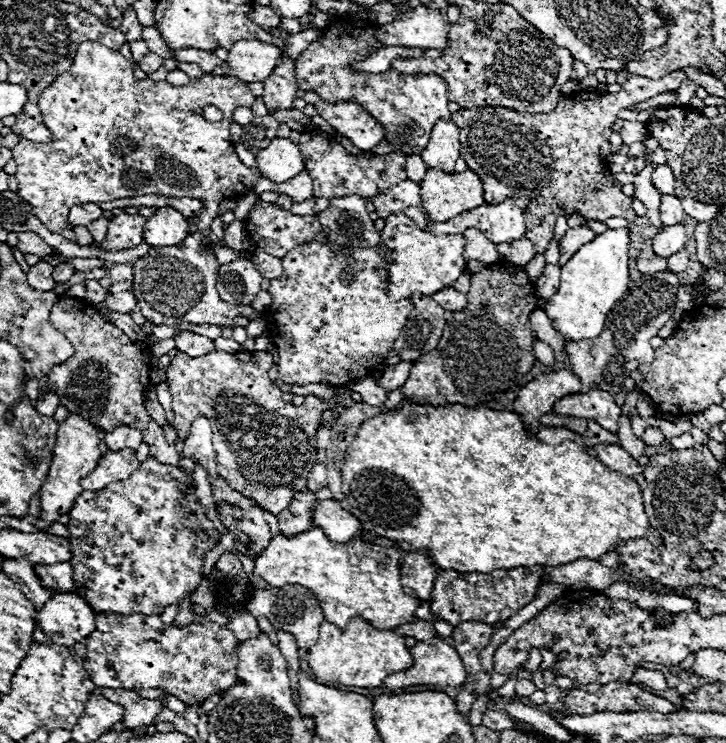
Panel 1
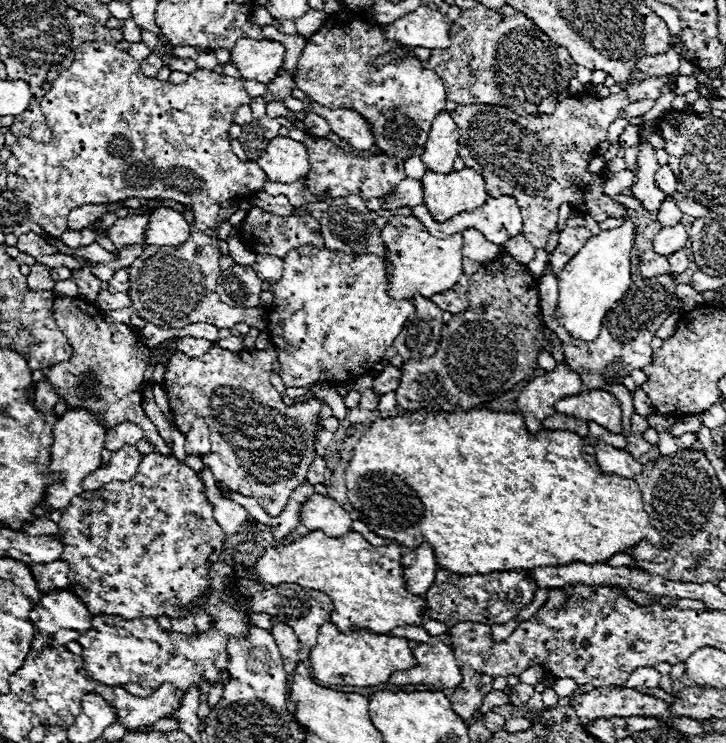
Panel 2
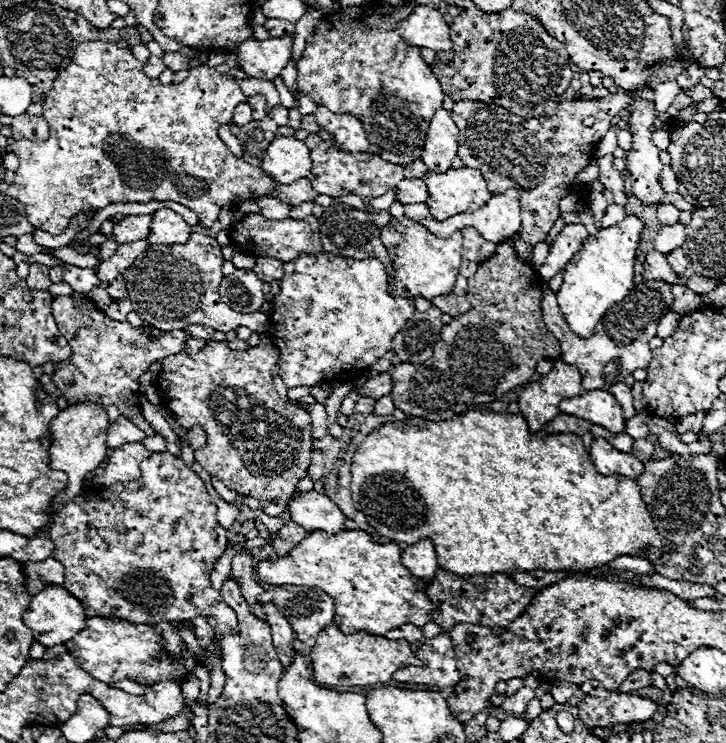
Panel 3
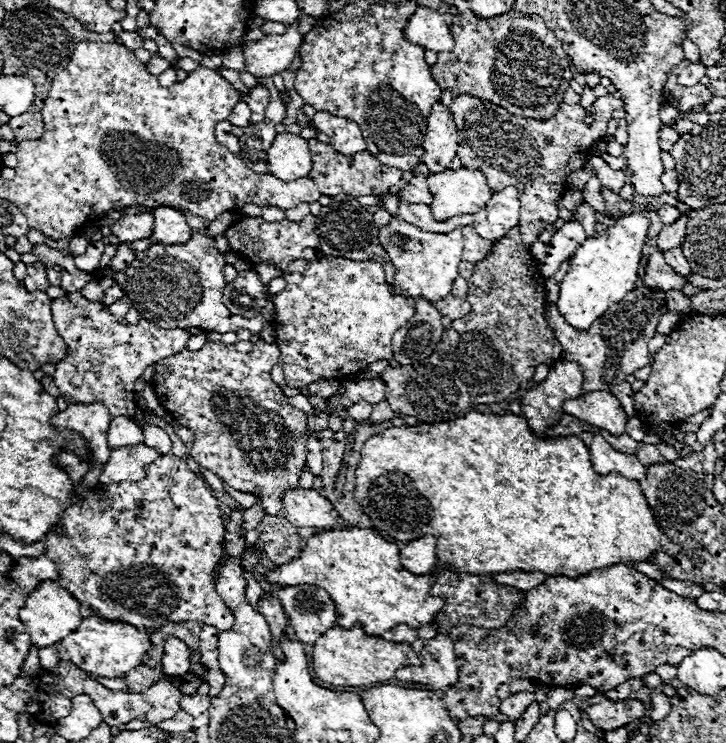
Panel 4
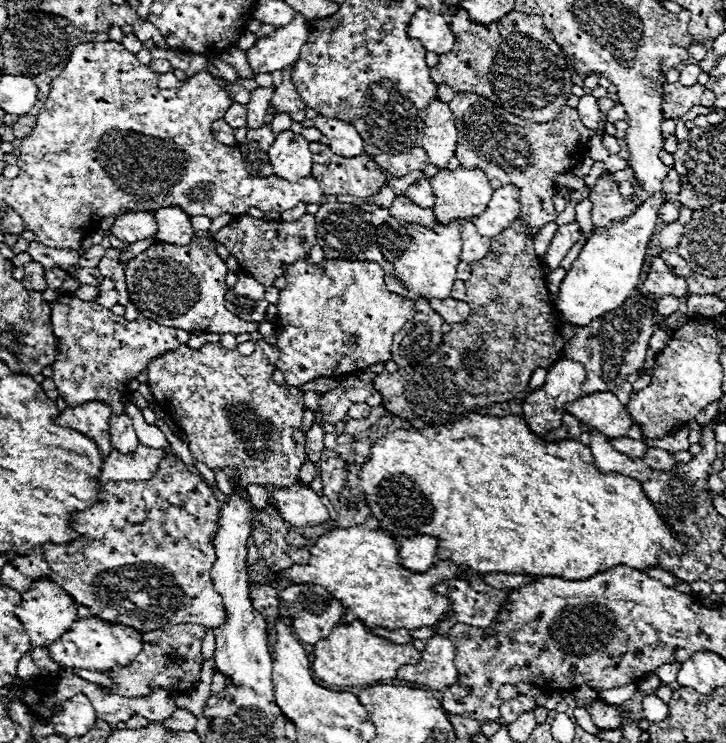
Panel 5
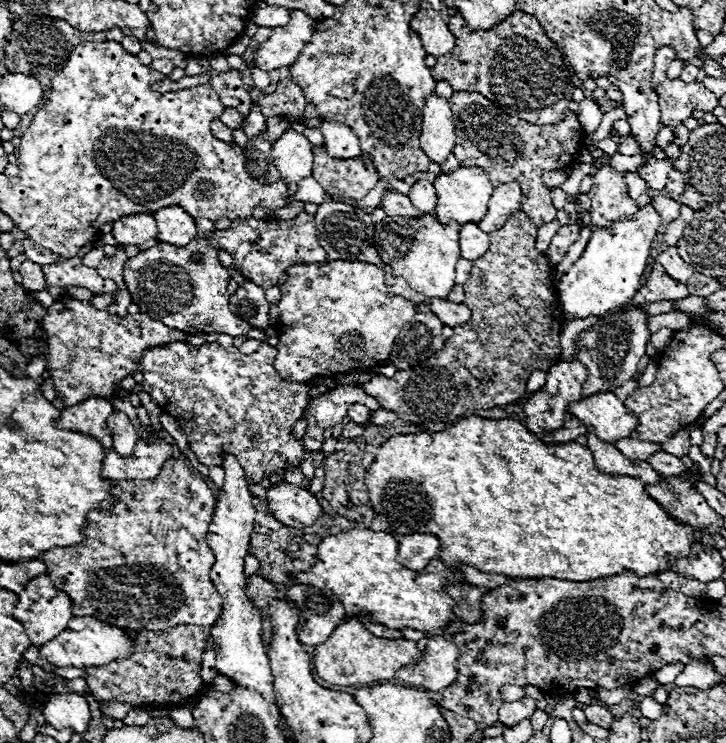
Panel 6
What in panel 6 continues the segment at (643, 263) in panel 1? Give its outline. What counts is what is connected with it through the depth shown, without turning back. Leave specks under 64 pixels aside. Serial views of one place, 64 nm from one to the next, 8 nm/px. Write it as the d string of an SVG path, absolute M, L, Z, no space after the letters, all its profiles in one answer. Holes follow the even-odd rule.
M654 262L652 272L646 280L646 284L636 292L632 300L623 306L619 306L618 310L624 309L626 306L643 305L648 302L660 302L660 300L682 300L688 296L688 288L682 282L672 280L664 268L658 266L658 262Z

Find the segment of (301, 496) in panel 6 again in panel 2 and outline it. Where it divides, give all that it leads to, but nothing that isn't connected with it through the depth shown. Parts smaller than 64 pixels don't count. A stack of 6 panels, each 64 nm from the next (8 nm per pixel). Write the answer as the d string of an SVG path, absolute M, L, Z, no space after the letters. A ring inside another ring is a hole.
M314 494L302 506L300 520L308 530L322 530L330 538L340 538L352 532L350 514L336 500L320 494Z

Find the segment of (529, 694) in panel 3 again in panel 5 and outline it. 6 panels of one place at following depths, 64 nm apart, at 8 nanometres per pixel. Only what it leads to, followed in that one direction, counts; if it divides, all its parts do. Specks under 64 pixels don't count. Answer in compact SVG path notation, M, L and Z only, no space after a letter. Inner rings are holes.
M520 694L512 700L504 700L502 706L500 706L500 716L504 718L506 724L514 722L520 714L528 712L528 710L534 710L536 708L536 700L532 696L526 696L526 694Z

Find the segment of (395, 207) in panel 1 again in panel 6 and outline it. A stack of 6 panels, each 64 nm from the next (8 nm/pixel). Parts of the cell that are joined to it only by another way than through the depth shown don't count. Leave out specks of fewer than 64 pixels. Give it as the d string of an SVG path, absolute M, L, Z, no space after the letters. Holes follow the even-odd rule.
M418 180L410 188L408 198L422 212L434 212L434 208L436 208L436 190L434 190L432 182L428 182L428 180Z

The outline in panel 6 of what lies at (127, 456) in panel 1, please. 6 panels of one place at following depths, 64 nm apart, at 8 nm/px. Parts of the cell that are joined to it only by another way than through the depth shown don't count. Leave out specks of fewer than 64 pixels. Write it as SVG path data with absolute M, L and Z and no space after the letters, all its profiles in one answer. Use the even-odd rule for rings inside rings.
M160 438L156 444L138 440L132 456L122 457L110 451L102 462L102 476L108 480L148 480L154 478L162 464L172 456L172 444Z

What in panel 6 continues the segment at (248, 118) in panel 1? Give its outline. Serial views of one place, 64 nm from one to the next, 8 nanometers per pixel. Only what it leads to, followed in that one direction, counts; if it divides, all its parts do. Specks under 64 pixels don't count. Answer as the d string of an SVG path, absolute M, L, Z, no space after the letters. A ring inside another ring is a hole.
M226 108L226 110L224 110L224 114L220 116L220 120L222 120L228 128L232 128L232 130L240 128L240 126L242 126L242 122L244 122L242 114L240 114L236 108Z

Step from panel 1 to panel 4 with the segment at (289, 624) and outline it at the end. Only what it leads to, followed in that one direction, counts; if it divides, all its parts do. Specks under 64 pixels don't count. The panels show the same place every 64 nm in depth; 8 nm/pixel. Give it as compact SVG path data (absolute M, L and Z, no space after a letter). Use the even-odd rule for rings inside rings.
M308 584L286 586L274 590L270 598L276 598L282 604L290 626L302 644L314 646L316 638L336 624L336 604L324 588Z

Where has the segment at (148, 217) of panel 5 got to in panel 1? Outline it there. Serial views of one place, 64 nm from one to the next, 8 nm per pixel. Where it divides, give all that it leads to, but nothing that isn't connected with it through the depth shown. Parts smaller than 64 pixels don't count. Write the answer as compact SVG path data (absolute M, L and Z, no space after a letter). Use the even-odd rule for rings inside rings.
M118 214L108 222L108 232L102 244L96 244L100 250L126 250L132 246L142 244L142 228L146 224L146 218L140 214Z

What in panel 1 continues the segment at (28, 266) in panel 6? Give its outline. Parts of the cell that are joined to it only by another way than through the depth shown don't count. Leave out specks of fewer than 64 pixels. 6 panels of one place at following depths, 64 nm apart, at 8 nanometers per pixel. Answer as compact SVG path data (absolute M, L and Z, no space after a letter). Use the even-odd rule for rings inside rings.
M40 260L38 264L30 266L30 272L28 272L28 284L30 284L34 290L38 290L38 292L54 290L56 282L54 282L54 278L52 278L52 270L54 270L52 264Z

